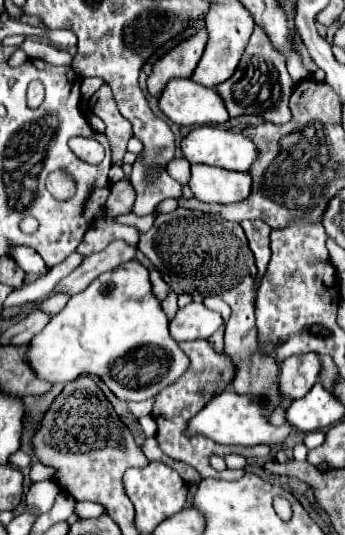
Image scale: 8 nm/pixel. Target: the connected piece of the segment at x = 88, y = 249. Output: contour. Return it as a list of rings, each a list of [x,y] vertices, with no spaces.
[[[111,217],[107,219],[99,219],[89,231],[87,235],[83,235],[83,241],[79,243],[79,249],[75,249],[79,255],[89,257],[91,253],[103,251],[111,241],[115,239],[125,239],[127,243],[137,245],[139,243],[139,231],[135,227],[127,227],[127,225],[119,225],[115,223]]]

